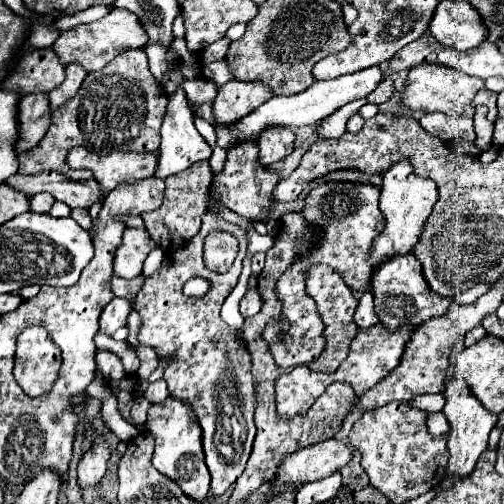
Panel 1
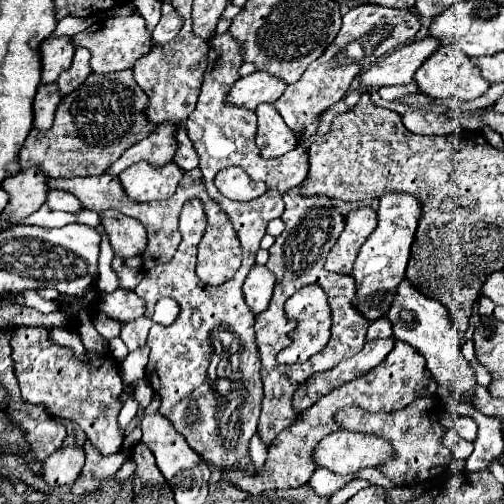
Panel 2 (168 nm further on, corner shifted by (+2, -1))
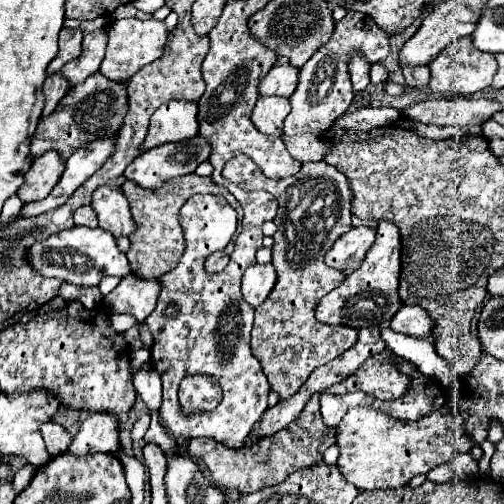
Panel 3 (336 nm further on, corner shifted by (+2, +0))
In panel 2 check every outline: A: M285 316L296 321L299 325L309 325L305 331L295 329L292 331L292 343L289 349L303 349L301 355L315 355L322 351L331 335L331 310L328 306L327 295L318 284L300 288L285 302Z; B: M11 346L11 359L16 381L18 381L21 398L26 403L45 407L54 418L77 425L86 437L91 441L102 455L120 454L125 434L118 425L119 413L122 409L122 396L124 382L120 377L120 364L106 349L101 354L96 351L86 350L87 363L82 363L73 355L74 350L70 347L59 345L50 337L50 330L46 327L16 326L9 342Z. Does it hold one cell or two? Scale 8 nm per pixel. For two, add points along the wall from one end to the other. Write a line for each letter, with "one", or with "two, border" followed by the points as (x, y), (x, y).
A: one
B: one

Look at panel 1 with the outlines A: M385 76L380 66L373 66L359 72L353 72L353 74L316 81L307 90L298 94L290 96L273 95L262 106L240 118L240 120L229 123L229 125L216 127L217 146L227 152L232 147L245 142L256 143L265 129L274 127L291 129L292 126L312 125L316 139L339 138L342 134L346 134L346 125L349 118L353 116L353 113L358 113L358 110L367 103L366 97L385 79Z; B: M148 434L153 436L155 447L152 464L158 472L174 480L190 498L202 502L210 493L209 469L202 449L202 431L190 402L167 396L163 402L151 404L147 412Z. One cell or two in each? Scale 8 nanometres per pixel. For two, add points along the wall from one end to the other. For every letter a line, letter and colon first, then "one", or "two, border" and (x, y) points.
A: two, border (365, 98), (360, 97), (349, 101), (312, 125)
B: one

